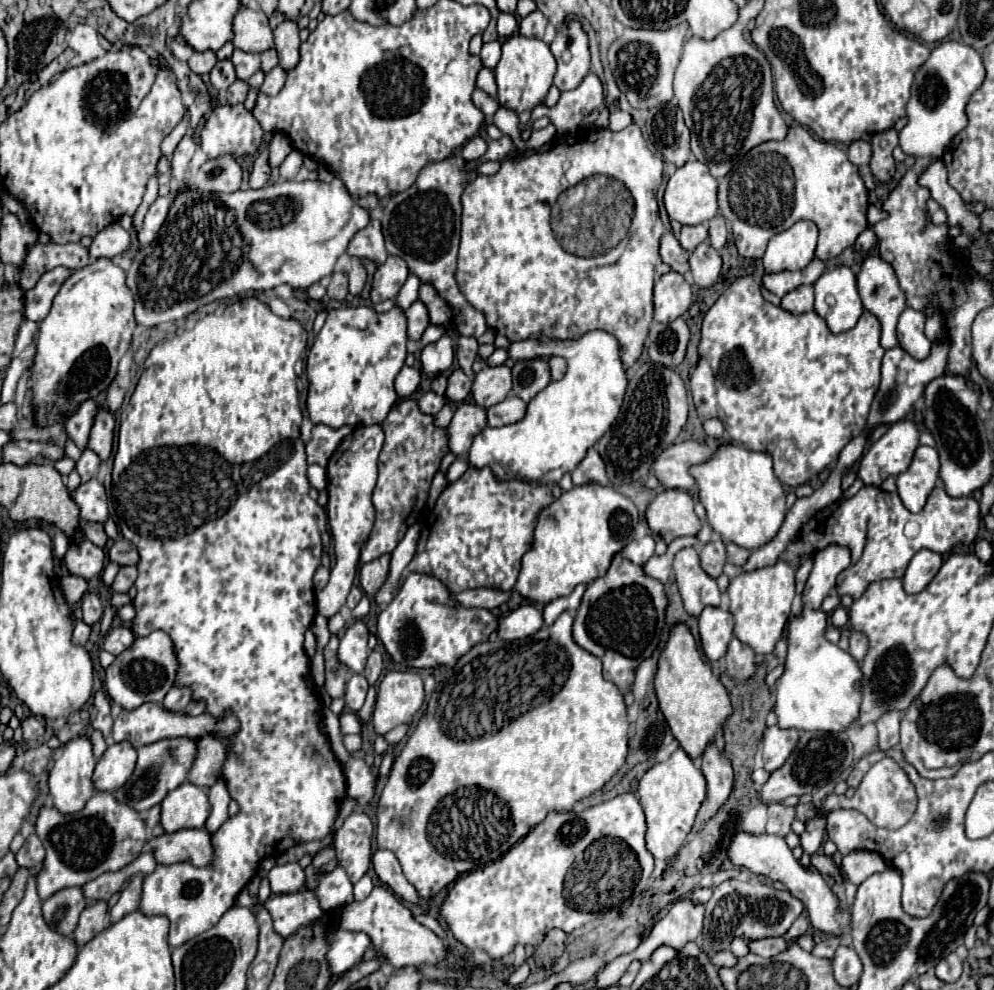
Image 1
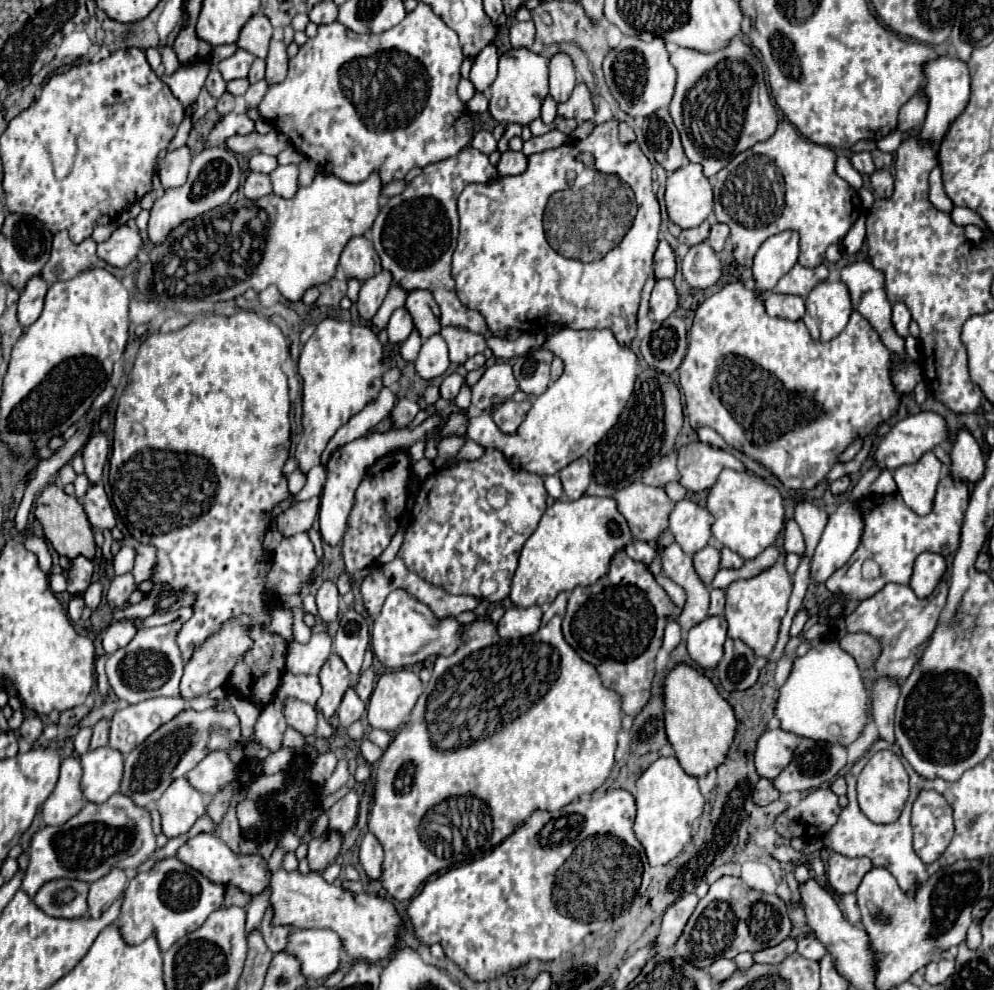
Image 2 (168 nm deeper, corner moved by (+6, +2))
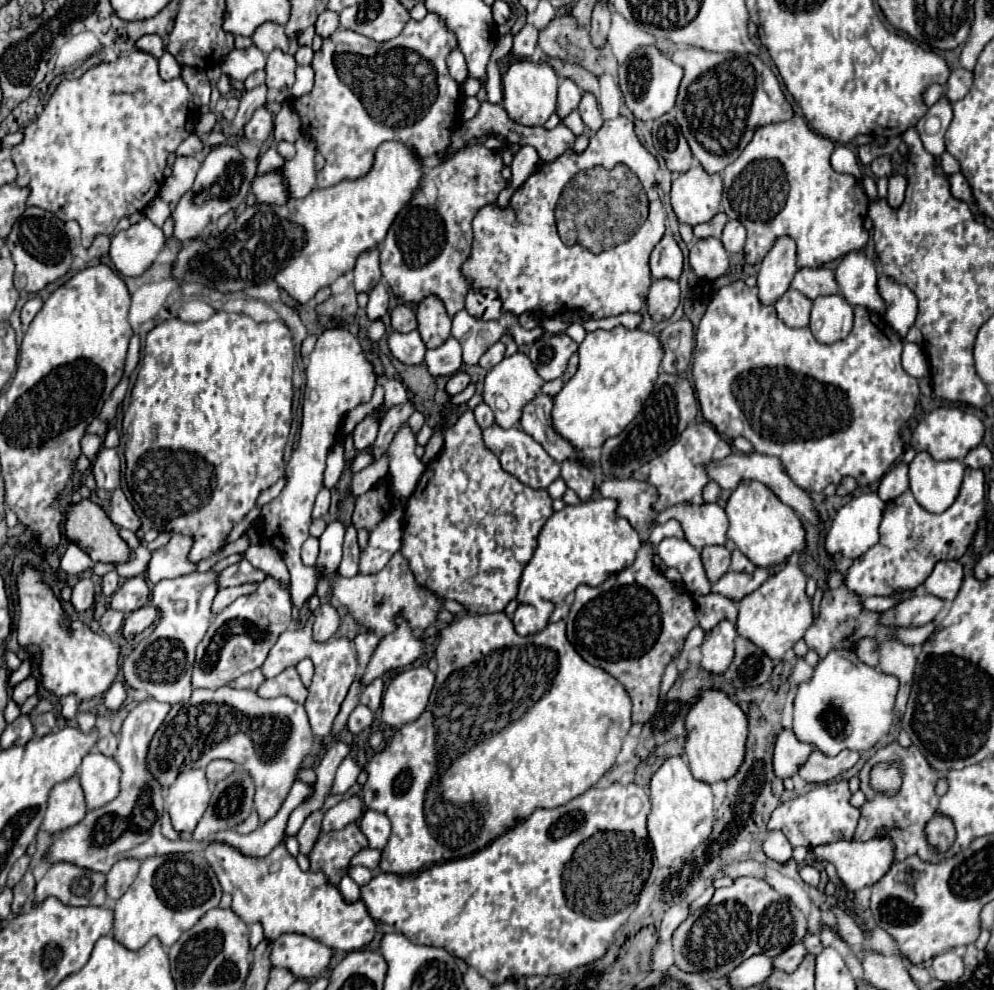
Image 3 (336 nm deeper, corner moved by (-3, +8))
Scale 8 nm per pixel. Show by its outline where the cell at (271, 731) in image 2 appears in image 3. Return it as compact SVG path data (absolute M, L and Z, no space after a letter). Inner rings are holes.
M228 685L216 691L194 689L186 703L172 705L164 723L158 727L148 751L150 773L164 789L170 787L182 767L188 765L192 769L194 749L196 767L206 767L214 759L228 759L250 771L256 783L256 811L260 823L266 823L278 813L302 761L312 753L314 733L310 731L304 707L290 697L262 699L256 691L240 691Z

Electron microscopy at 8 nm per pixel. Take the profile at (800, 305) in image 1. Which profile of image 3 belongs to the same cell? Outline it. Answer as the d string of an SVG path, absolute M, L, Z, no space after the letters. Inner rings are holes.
M788 289L784 297L776 301L774 307L776 307L778 319L784 321L788 327L806 327L810 321L812 301L796 289Z

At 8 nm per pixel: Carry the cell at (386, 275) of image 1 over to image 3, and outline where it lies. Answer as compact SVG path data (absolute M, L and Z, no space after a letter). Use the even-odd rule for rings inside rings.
M376 285L370 291L366 315L370 321L376 321L376 319L382 319L386 313L388 313L388 289L384 285Z

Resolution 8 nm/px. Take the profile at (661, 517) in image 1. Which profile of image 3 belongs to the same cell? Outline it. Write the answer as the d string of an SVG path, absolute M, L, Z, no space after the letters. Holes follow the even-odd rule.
M606 479L600 483L598 491L602 497L618 501L616 515L628 519L640 535L650 531L652 519L656 517L652 503L658 499L658 491L650 483L636 479Z

